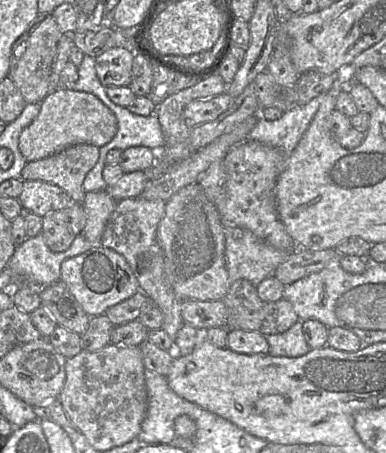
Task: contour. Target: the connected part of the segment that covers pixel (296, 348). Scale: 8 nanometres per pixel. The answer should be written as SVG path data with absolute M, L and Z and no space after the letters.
M296 322L287 331L265 336L269 345L268 354L280 357L300 357L311 349L303 334L303 322Z

